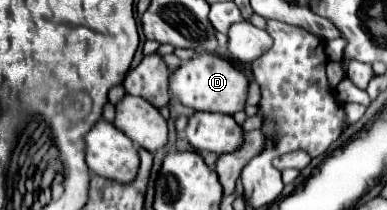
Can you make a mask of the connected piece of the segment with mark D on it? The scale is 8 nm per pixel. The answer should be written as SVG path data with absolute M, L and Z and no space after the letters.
M201 53L195 55L193 59L181 61L181 65L171 71L169 93L173 99L179 99L183 105L191 109L233 115L235 111L241 111L245 105L247 77L241 69L231 65L227 59L213 53Z

